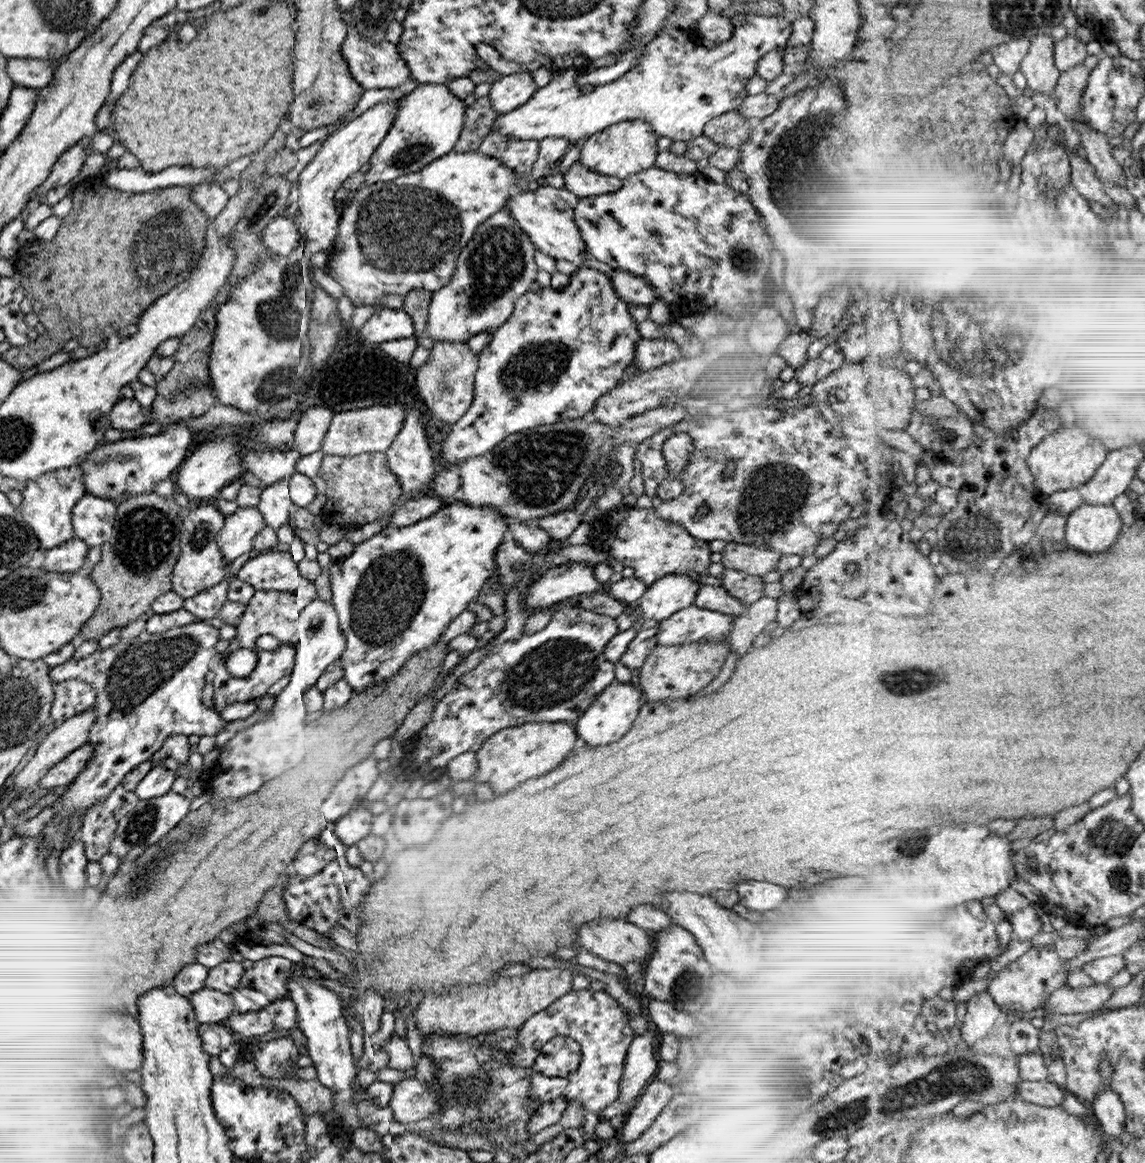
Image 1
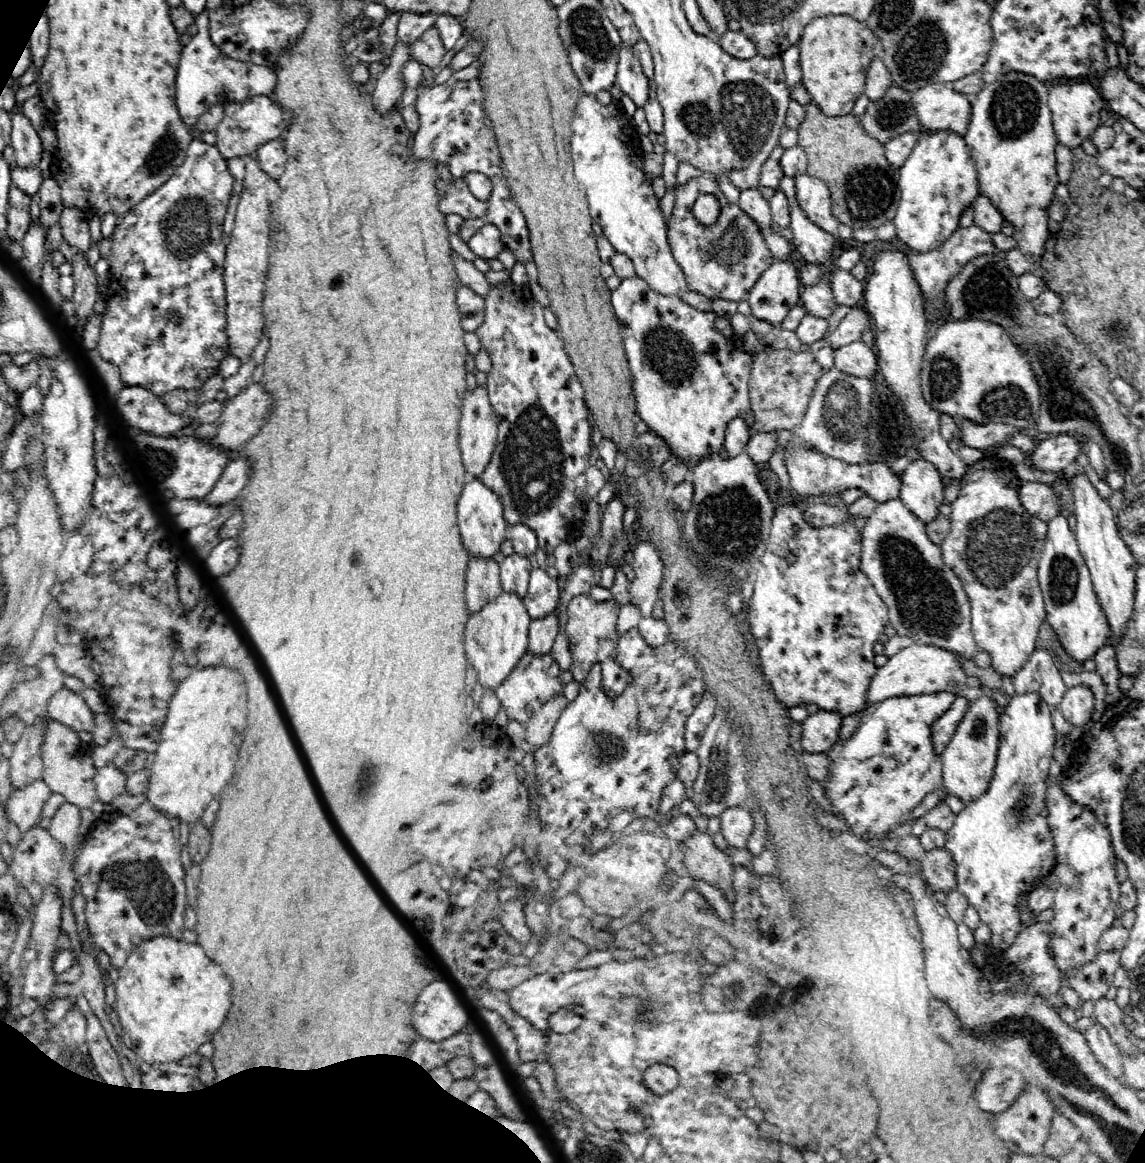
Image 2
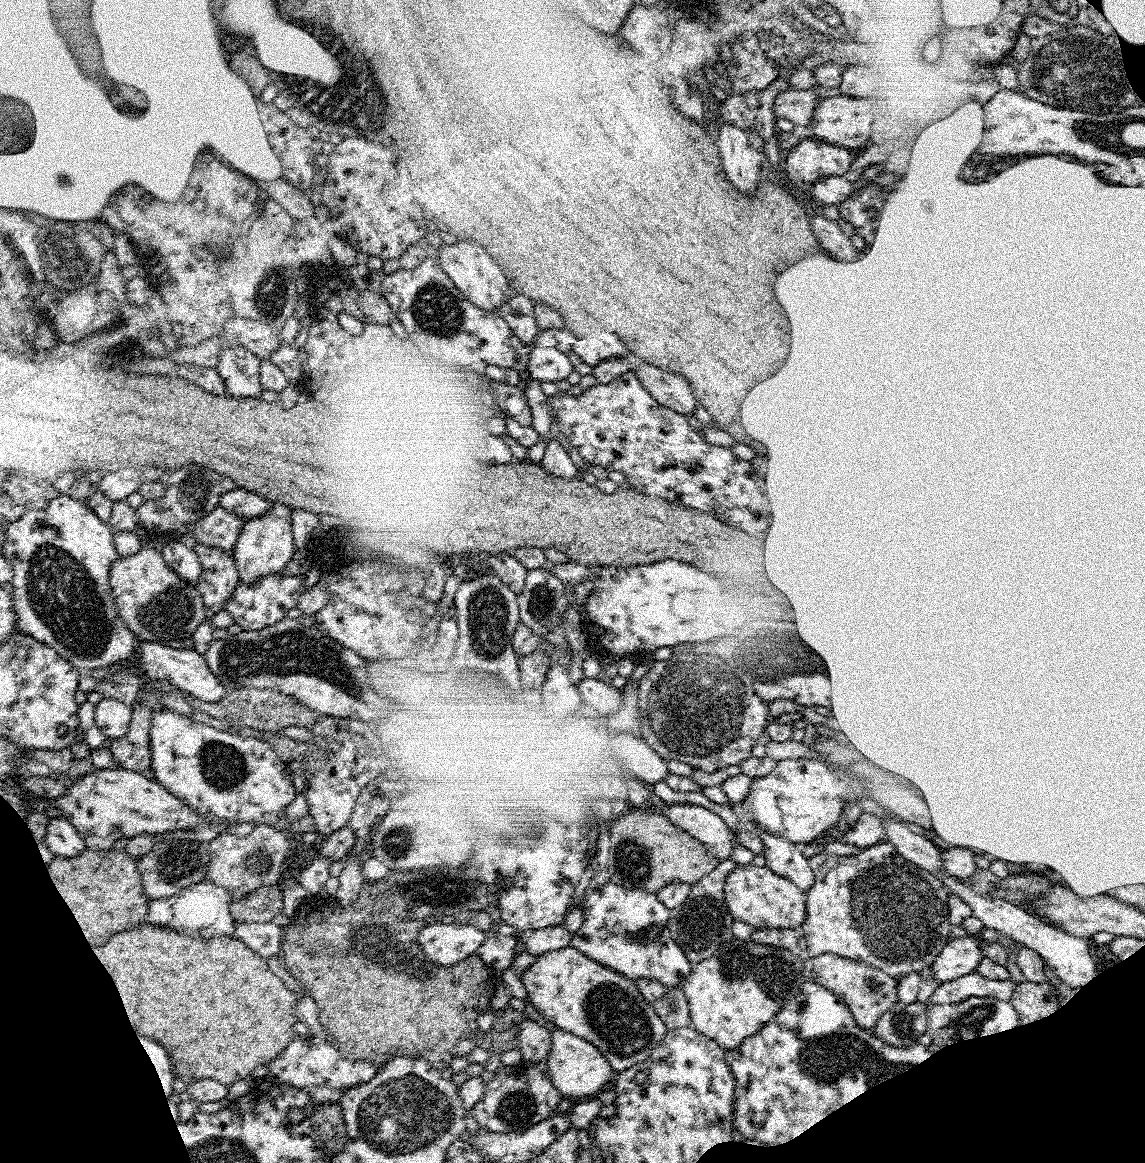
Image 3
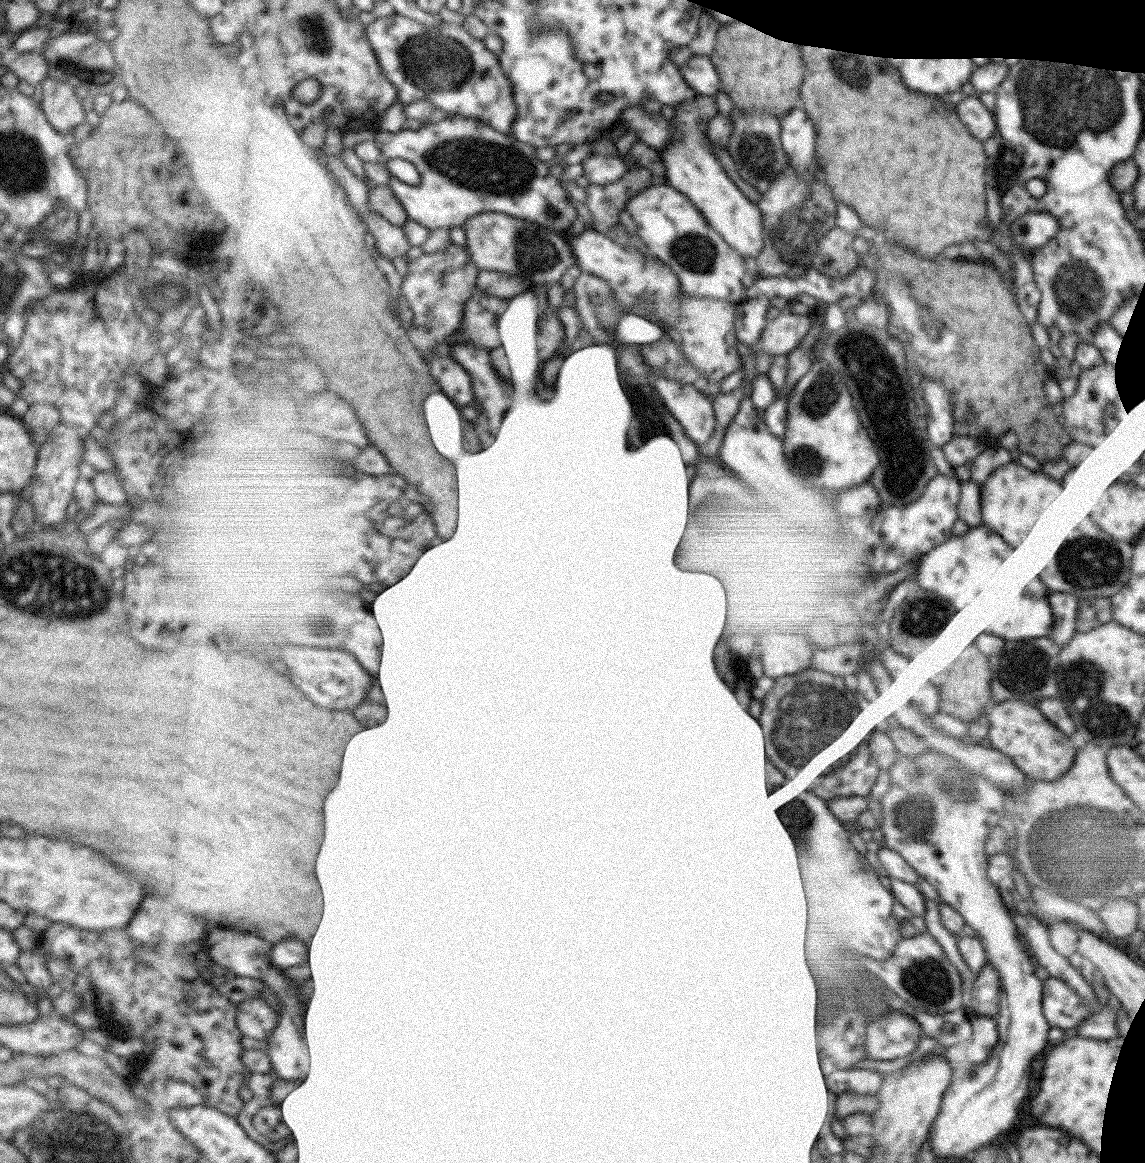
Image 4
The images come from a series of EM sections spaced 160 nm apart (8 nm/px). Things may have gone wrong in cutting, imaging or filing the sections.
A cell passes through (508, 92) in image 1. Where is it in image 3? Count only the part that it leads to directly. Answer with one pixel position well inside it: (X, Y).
(113, 717)

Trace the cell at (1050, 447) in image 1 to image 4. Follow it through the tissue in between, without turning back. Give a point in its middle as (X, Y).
(0, 460)

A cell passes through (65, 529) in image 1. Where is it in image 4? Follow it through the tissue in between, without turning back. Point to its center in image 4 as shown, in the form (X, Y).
(1064, 606)

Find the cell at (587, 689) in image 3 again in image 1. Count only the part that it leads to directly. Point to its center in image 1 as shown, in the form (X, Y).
(271, 571)

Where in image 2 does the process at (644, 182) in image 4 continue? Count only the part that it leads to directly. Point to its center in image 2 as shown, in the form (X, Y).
(1039, 675)

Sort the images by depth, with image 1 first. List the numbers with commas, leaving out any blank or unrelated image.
1, 2, 4, 3

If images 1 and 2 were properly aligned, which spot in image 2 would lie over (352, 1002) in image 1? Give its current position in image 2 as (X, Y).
(351, 157)

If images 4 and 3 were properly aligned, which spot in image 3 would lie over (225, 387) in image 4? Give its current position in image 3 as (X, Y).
(180, 304)

